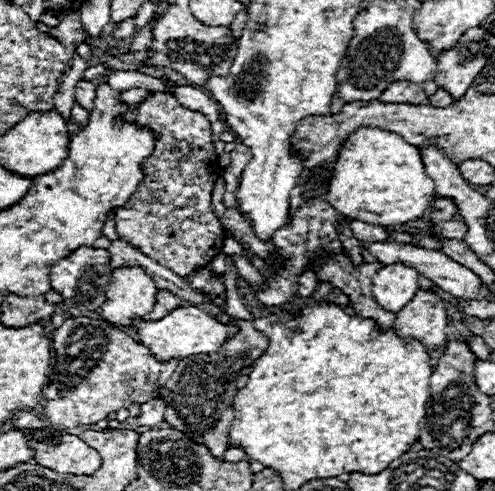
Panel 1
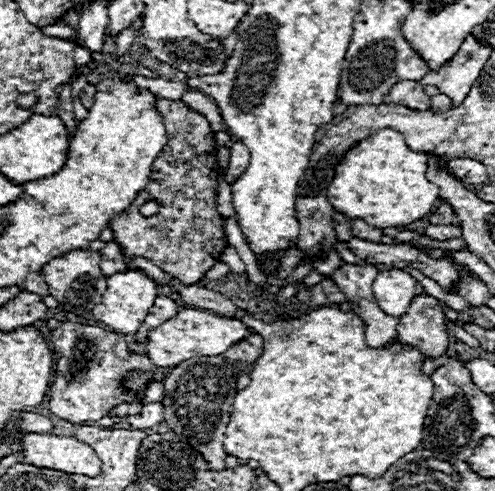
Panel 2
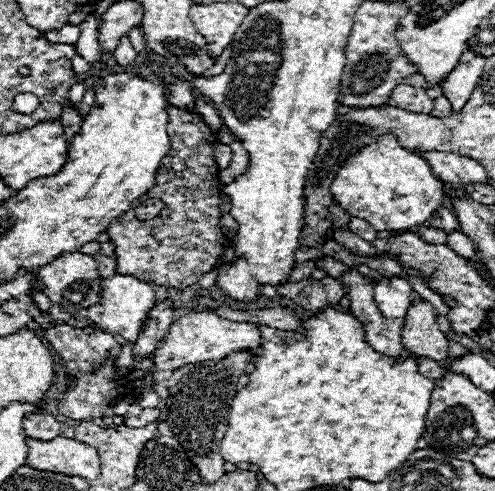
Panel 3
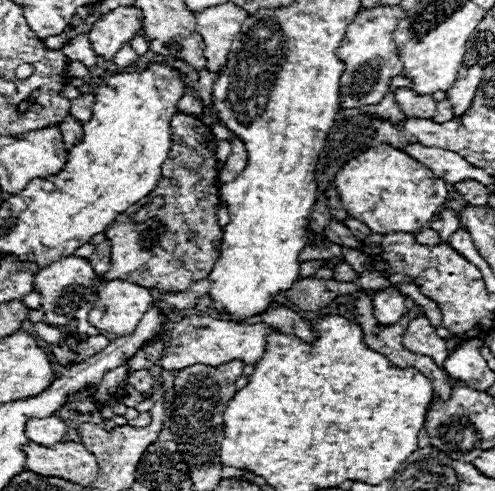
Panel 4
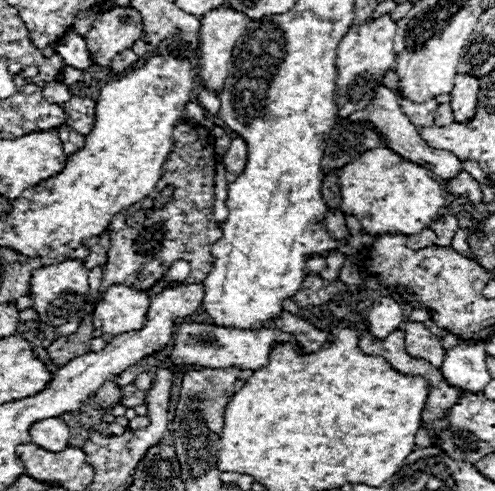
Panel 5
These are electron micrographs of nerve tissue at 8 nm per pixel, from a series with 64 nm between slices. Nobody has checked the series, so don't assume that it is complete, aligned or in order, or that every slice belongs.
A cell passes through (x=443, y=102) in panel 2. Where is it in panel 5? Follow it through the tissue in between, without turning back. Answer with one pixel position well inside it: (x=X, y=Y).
(x=444, y=116)

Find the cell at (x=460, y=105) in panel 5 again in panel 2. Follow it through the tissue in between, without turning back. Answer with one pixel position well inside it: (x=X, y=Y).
(x=459, y=77)

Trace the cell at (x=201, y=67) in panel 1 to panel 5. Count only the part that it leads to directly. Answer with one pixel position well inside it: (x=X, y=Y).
(x=161, y=18)

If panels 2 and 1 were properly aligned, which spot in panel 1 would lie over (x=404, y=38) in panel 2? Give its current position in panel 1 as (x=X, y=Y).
(x=404, y=38)

